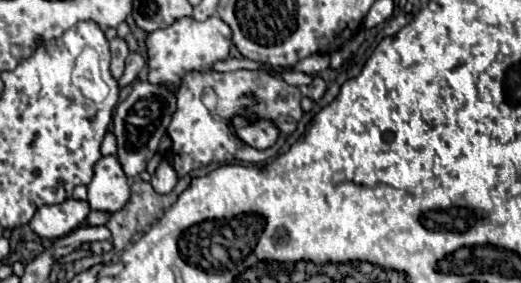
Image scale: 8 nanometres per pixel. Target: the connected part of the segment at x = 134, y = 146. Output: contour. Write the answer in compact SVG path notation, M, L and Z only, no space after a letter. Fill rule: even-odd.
M137 80L131 88L131 94L115 108L113 114L113 134L117 138L117 158L127 176L137 176L145 170L147 162L159 148L161 136L167 132L171 116L177 110L175 90L165 84L151 84L147 80Z

